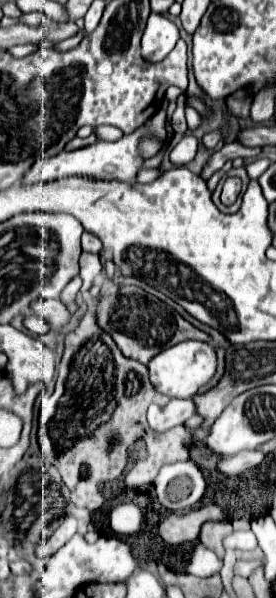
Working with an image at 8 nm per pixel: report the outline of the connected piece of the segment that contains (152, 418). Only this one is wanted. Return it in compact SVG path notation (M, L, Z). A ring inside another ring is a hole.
M170 399L168 405L150 405L148 407L148 423L154 431L168 431L176 425L182 425L186 419L194 415L192 399Z

